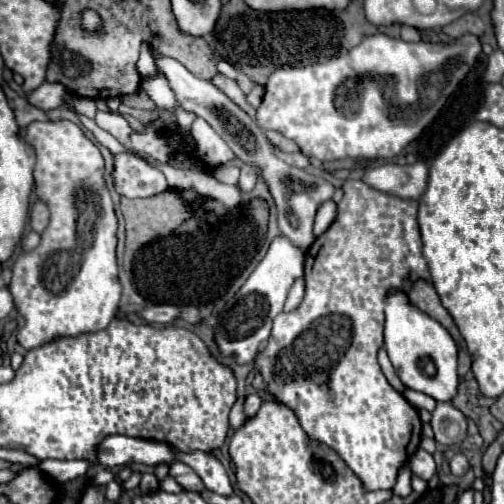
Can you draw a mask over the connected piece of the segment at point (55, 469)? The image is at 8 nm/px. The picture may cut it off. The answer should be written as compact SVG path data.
M45 459L45 461L39 461L39 465L12 464L9 469L18 471L31 467L37 467L39 471L53 475L59 483L65 483L65 481L71 481L71 479L75 479L75 477L85 475L85 473L93 467L93 463L91 463L89 459L73 459L73 461L55 461L55 459Z

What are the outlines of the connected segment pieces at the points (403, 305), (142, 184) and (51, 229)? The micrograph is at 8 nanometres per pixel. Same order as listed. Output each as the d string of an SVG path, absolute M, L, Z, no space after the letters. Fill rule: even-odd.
M391 291L385 297L385 349L405 387L427 393L435 401L451 401L457 395L457 347L451 335L441 323L419 311L403 291Z
M115 155L113 177L117 193L127 199L153 197L169 187L165 175L159 169L133 155Z
M59 119L59 121L33 121L27 127L25 141L33 145L37 153L35 165L35 193L49 211L51 221L47 229L41 233L41 243L15 259L13 263L13 279L9 289L15 297L15 305L19 315L25 323L17 329L17 341L21 347L35 349L49 341L67 335L79 333L95 333L105 329L113 317L117 315L119 297L121 297L121 283L119 283L119 269L117 269L117 215L113 207L111 193L107 189L103 169L105 161L99 147L83 135L79 125Z

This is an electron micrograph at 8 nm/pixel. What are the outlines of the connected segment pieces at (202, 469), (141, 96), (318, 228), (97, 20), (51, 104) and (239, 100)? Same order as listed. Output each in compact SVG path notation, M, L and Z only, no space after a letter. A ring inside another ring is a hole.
M171 447L173 455L177 461L189 465L203 481L203 485L213 491L213 493L219 493L219 495L231 495L233 493L233 487L231 487L231 481L227 477L227 471L225 467L221 465L221 461L211 455L211 453L205 453L205 451L193 451L193 453L183 453L183 451L177 451L175 447Z
M137 91L137 93L133 93L133 95L125 95L123 99L121 99L125 105L129 105L129 107L137 107L137 109L147 109L147 111L157 111L157 105L149 99L149 95L145 93L145 91Z
M323 203L317 211L317 217L315 217L315 235L323 235L329 225L335 221L335 215L337 215L337 207L335 203Z
M83 9L81 11L79 25L81 25L83 33L89 33L89 35L97 35L97 33L103 31L103 19L93 9Z
M43 83L37 89L33 89L31 93L27 93L27 99L35 107L49 111L49 109L63 105L63 95L67 95L67 89L61 83Z
M217 73L217 75L213 75L211 83L213 83L217 89L221 89L221 91L231 99L231 101L235 101L235 103L245 111L245 113L249 113L249 115L255 119L255 109L247 103L245 93L239 89L239 85L237 85L233 79L225 77L223 73Z

